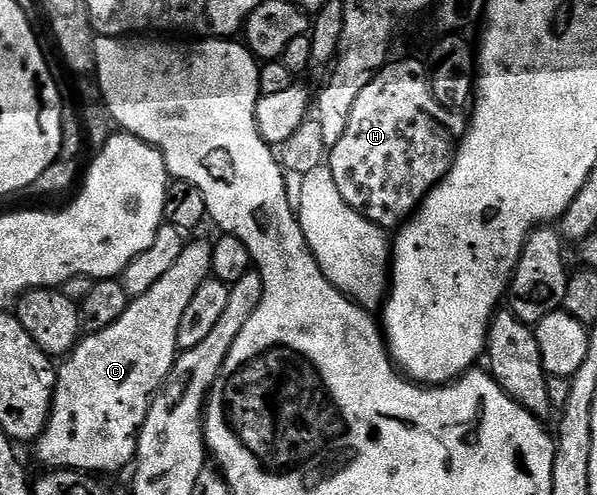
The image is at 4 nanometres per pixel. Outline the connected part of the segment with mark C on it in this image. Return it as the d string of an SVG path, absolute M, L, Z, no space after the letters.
M190 240L183 255L175 259L174 265L149 290L143 291L143 295L132 298L127 311L123 311L123 315L119 315L119 319L115 319L111 327L78 340L73 352L60 362L57 386L53 392L53 410L45 432L35 442L37 457L42 461L42 466L105 475L101 473L117 473L124 465L134 464L137 436L147 419L147 411L167 379L171 367L177 362L179 323L183 320L191 299L195 299L195 291L199 291L199 287L210 280L213 271L212 254L213 246L208 240Z

